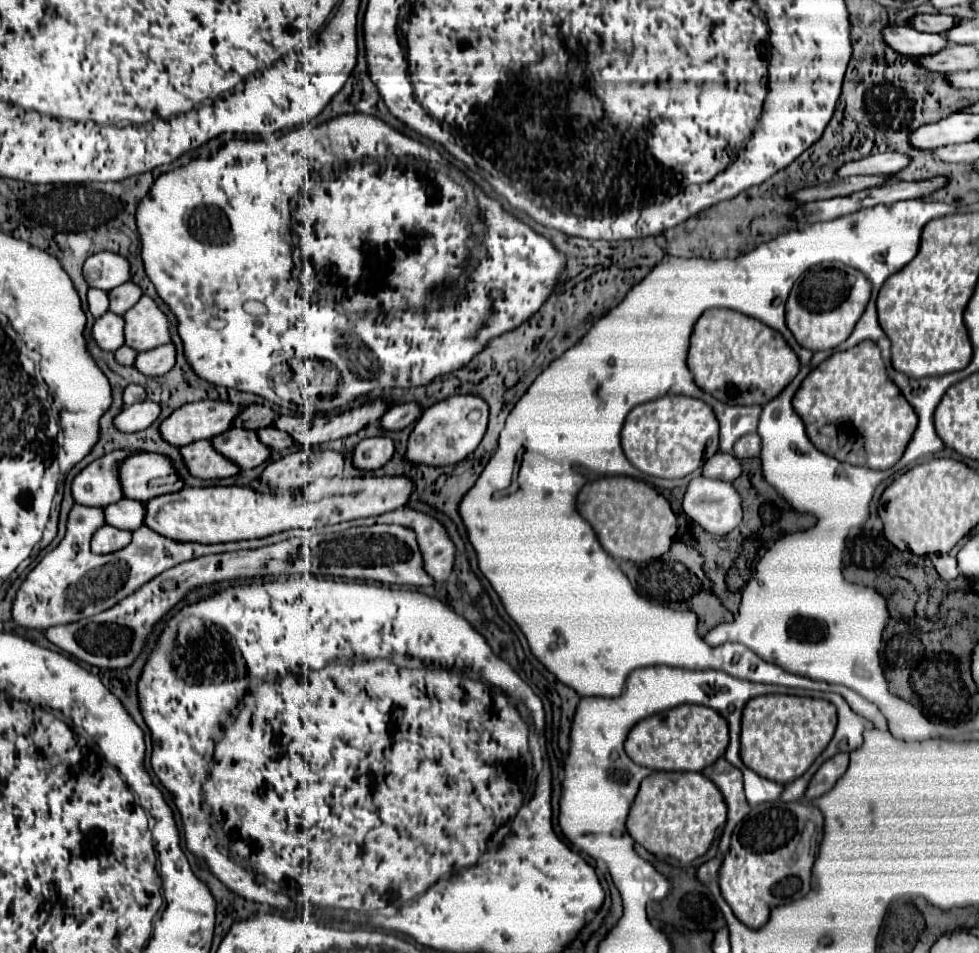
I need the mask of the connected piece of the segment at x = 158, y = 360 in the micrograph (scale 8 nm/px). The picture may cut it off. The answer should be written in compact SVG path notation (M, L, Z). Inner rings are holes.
M170 343L138 353L134 367L138 367L140 373L146 373L150 377L160 377L166 375L174 367L174 363L176 363L176 347Z

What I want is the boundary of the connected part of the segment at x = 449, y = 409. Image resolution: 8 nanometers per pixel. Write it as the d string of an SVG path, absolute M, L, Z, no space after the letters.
M472 393L450 395L438 401L436 405L428 407L418 419L414 431L410 433L406 457L414 463L426 463L426 465L452 465L462 461L480 445L488 429L488 415L490 415L488 403Z

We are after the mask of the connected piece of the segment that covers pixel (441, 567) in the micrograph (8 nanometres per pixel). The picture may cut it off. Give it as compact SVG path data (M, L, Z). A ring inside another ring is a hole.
M406 507L406 527L418 533L418 543L422 543L422 555L426 561L426 571L434 581L446 581L454 571L456 545L452 543L446 527L432 515L414 511Z

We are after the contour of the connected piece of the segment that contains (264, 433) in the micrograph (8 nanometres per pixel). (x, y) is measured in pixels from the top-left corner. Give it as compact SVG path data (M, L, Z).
M266 427L266 429L258 429L258 437L270 445L274 451L280 451L280 449L286 449L286 447L292 447L294 445L294 439L286 433L286 431L280 431L278 427Z

